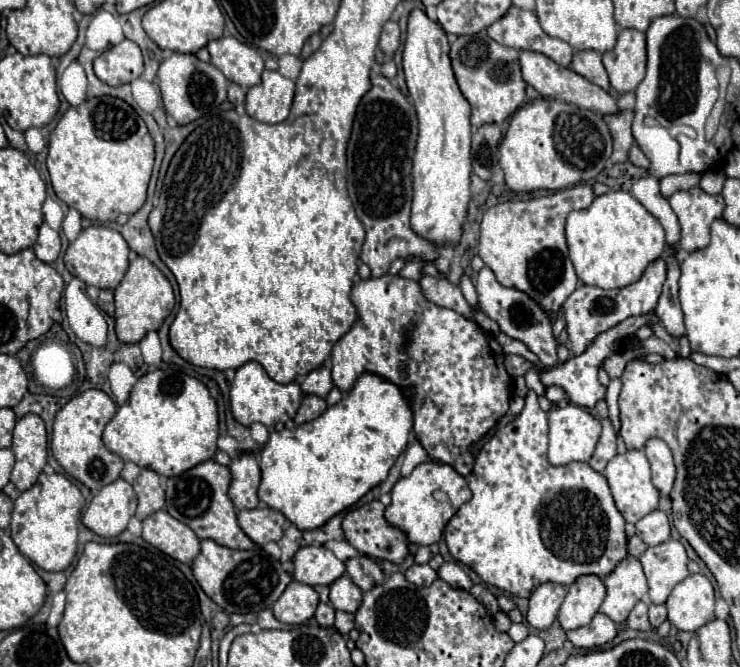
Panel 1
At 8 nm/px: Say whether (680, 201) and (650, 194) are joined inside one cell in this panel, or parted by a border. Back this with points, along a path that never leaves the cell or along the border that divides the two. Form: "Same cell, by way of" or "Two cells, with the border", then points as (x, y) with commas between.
Two cells, with the border (669, 199), (670, 206), (676, 213), (676, 216), (678, 216), (681, 226), (681, 238), (678, 248)

